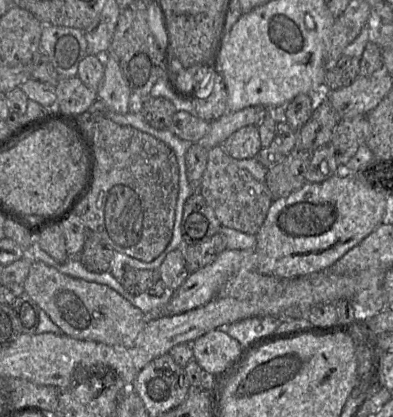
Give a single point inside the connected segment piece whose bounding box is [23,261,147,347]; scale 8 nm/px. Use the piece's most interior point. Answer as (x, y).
(83, 310)

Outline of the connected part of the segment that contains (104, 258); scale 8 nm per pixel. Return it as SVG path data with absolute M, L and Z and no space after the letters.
M86 229L79 260L88 271L94 273L110 271L113 255L114 250L99 234Z

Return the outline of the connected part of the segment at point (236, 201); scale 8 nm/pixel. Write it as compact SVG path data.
M222 145L208 150L208 159L203 173L200 194L213 209L222 226L247 234L256 234L263 224L273 196L265 183L255 179L247 170L236 164L236 159L229 156Z

